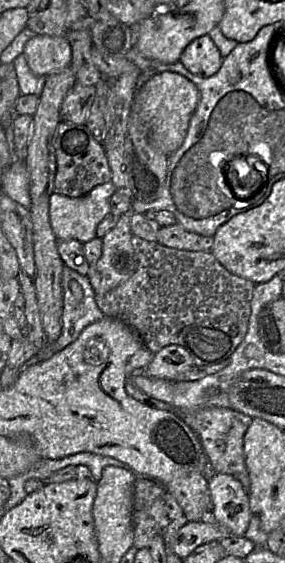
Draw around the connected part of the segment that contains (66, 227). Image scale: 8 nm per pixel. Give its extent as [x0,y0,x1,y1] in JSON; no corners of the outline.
[50,181,116,243]

